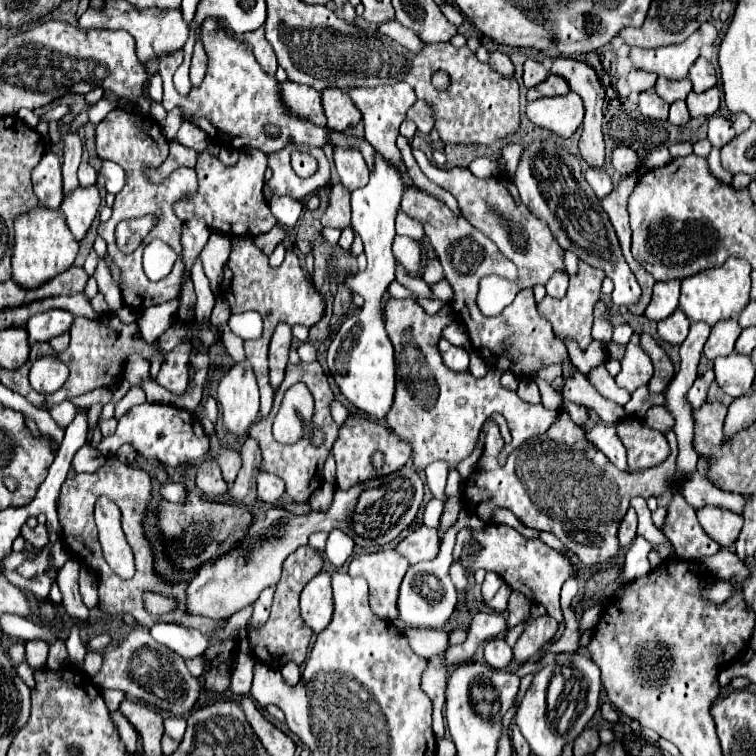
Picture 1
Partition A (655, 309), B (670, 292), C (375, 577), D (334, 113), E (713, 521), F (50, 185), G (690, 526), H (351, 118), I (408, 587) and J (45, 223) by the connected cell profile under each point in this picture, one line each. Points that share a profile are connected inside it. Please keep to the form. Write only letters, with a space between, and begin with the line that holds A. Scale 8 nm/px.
A B
C
D H
E
F
G
I
J

